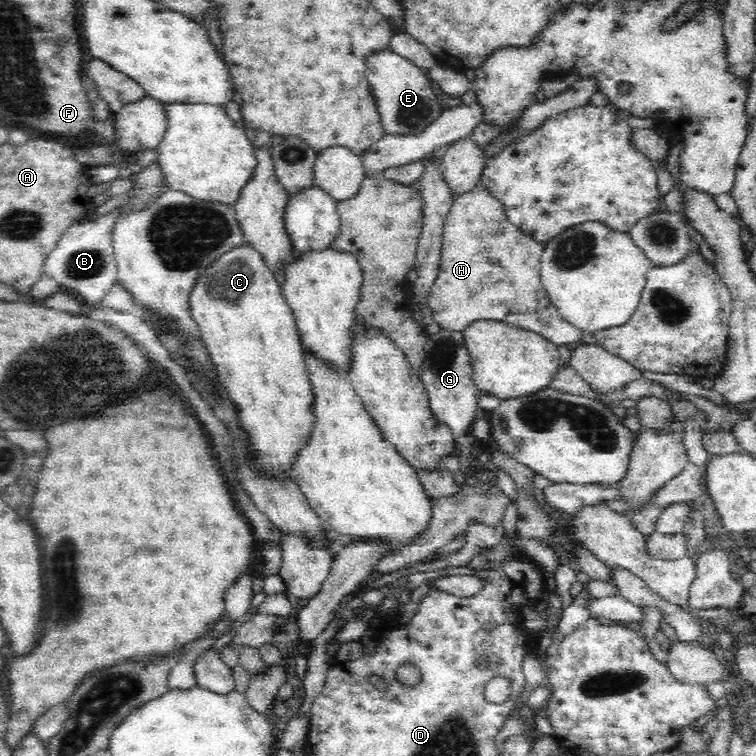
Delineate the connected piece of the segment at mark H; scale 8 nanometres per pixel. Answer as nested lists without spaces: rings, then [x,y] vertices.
[[[480,181],[472,192],[455,196],[450,212],[444,220],[444,238],[440,250],[438,278],[429,292],[426,305],[432,310],[434,327],[444,330],[464,330],[477,320],[508,323],[518,328],[538,333],[558,346],[566,344],[573,347],[581,343],[584,331],[566,322],[544,290],[540,270],[541,252],[545,244],[522,233],[506,215],[504,205],[492,196]]]

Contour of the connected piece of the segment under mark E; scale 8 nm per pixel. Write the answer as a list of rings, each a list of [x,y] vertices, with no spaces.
[[[388,49],[371,52],[365,59],[367,79],[386,133],[418,134],[443,113],[425,69]]]

